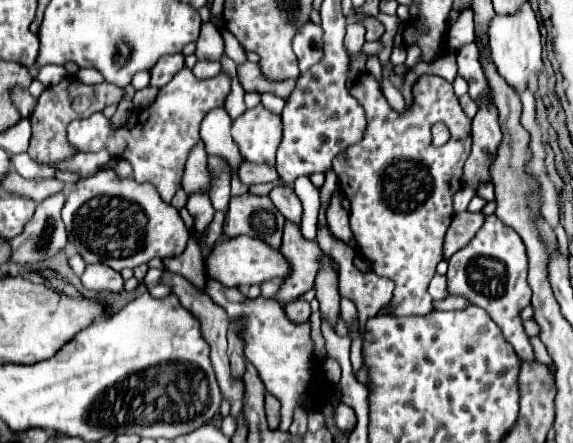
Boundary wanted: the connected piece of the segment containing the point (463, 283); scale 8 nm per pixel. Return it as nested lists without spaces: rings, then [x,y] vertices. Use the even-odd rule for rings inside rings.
[[[495,214],[487,216],[483,228],[475,234],[475,238],[449,258],[447,290],[451,296],[463,296],[471,304],[487,310],[487,314],[501,328],[505,340],[515,348],[515,354],[525,362],[535,362],[533,346],[523,330],[521,320],[521,310],[531,304],[531,288],[527,284],[525,244],[521,236],[513,228],[501,224],[501,220],[497,220]],[[477,256],[487,256],[493,260],[473,260]]]

